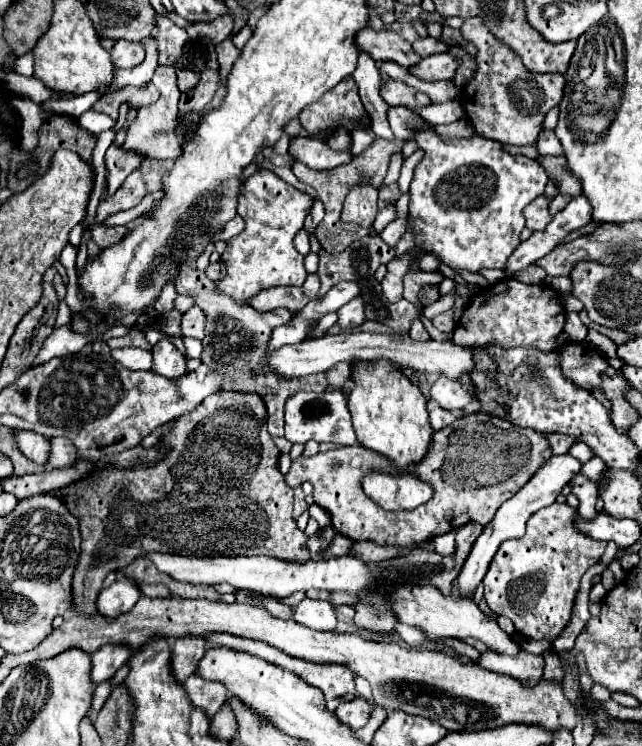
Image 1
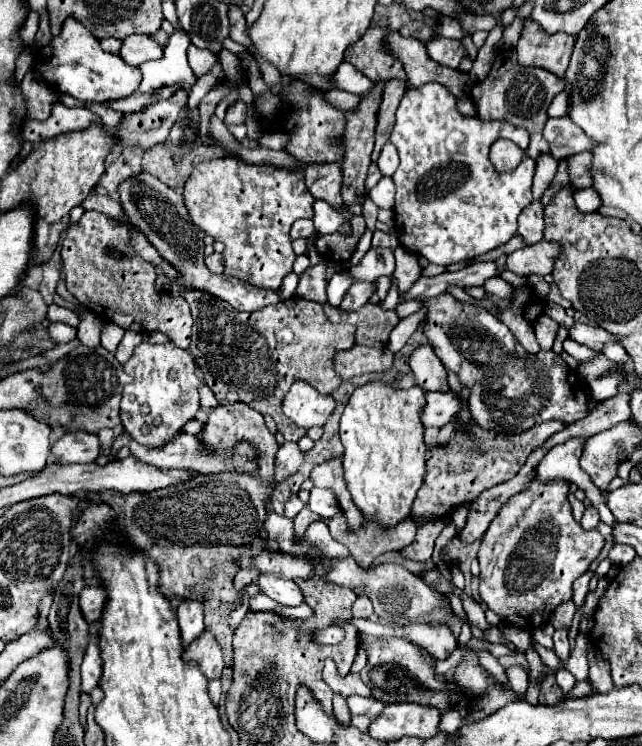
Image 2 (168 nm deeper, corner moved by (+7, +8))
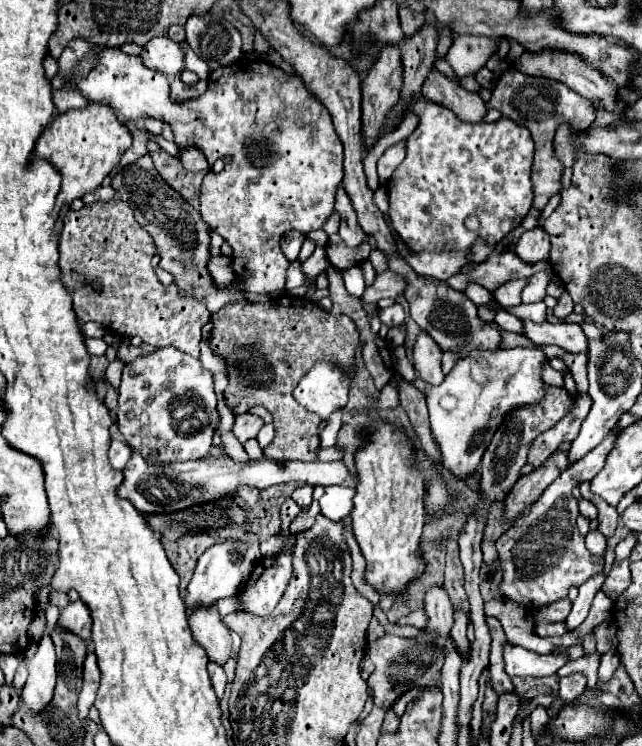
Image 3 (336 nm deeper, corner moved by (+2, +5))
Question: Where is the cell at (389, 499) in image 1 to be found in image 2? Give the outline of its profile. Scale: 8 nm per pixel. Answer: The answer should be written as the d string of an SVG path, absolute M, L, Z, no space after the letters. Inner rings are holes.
M367 383L353 391L341 415L345 481L353 503L367 523L389 529L411 515L413 501L425 477L427 445L419 419L421 407L423 389L417 385L403 391L383 383Z

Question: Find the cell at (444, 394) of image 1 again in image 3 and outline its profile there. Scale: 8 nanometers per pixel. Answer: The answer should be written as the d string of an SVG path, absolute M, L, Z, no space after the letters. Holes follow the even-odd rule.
M420 332L414 344L414 356L412 356L416 372L420 370L420 378L432 386L438 386L444 380L440 362L442 362L442 350L440 346L426 334Z

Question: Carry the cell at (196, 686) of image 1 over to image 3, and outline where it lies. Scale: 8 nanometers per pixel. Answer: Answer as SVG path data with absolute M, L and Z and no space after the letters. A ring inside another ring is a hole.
M216 606L192 610L188 620L190 620L190 630L194 640L206 650L208 658L218 666L224 666L232 652L232 638Z

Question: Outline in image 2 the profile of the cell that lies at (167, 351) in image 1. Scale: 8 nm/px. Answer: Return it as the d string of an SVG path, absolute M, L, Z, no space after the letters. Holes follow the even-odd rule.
M141 343L123 365L123 371L131 375L133 381L123 387L119 417L125 433L129 433L137 443L163 447L183 433L187 421L195 419L195 413L199 411L201 379L197 377L197 365L189 351L183 351L173 343Z

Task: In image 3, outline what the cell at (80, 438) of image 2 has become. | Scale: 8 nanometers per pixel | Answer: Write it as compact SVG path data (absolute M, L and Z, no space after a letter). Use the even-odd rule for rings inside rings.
M112 438L112 440L110 440L110 450L108 450L112 468L122 470L122 468L126 466L128 458L130 458L130 452L132 452L132 448L130 448L124 440L116 440L116 438Z

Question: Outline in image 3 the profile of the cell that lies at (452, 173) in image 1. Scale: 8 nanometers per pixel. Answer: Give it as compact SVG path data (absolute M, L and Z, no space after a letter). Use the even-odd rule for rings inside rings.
M420 98L412 104L412 114L418 116L416 130L406 138L406 158L396 168L388 182L392 226L404 244L412 252L466 252L482 238L488 246L496 246L510 230L518 228L532 208L534 186L532 186L532 154L534 142L526 126L500 118L492 124L486 122L464 122L452 114L446 106ZM476 214L480 230L470 232L464 220Z

